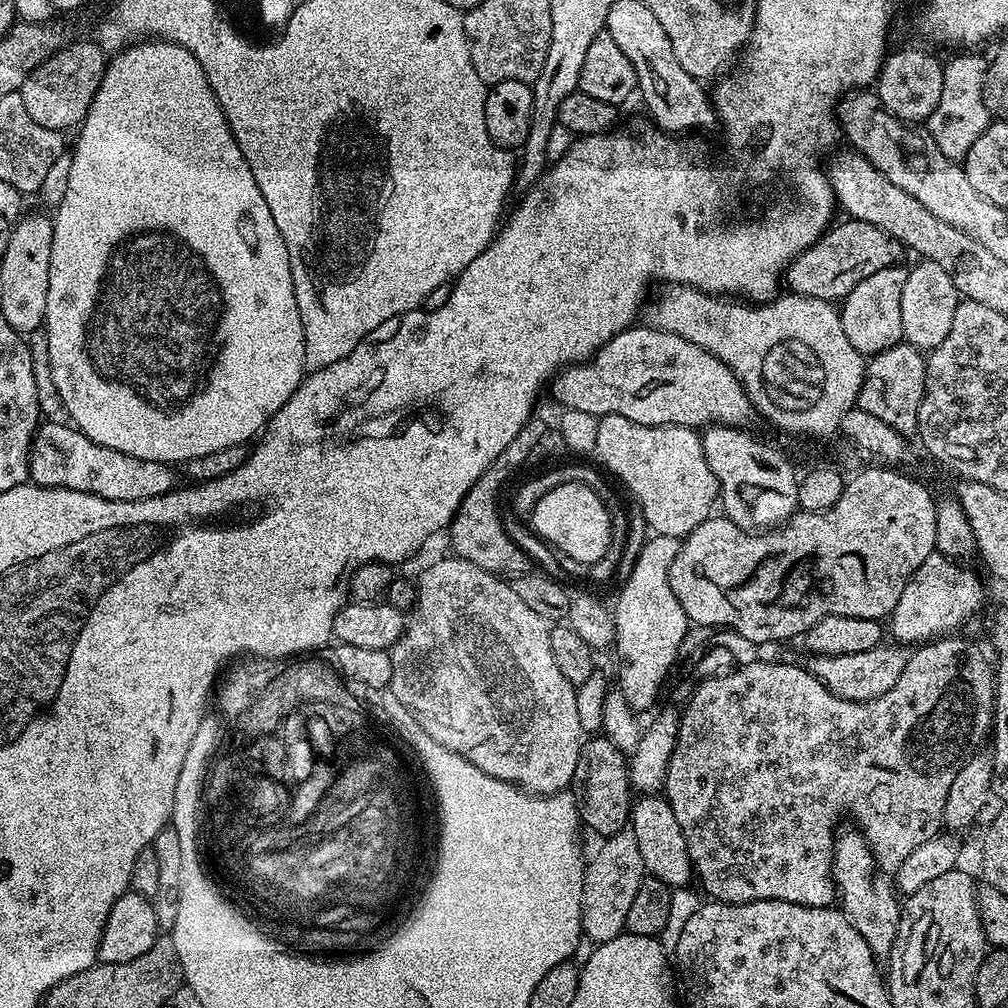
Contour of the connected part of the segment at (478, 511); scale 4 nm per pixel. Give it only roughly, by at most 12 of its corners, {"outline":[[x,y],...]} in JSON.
{"outline":[[525,420],[470,486],[452,519],[452,548],[501,578],[530,559],[504,529],[496,491],[546,431]]}

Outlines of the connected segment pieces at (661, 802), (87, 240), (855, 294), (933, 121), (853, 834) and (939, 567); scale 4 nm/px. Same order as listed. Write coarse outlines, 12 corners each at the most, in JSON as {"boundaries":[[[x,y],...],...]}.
{"boundaries":[[[660,794],[633,803],[630,831],[647,875],[693,883],[686,838]],[[194,54],[107,61],[42,325],[86,438],[183,466],[306,375]],[[908,268],[862,278],[839,305],[866,358],[904,340]],[[988,60],[944,69],[940,105],[926,121],[946,158],[960,162],[988,129]],[[852,828],[832,848],[832,879],[850,926],[878,958],[902,904],[868,839]],[[934,551],[890,617],[895,643],[955,633],[983,606],[984,584]]]}

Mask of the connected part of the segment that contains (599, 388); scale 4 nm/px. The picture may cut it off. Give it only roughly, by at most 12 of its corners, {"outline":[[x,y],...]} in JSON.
{"outline":[[651,326],[620,332],[550,392],[642,426],[751,425],[714,354]]}

